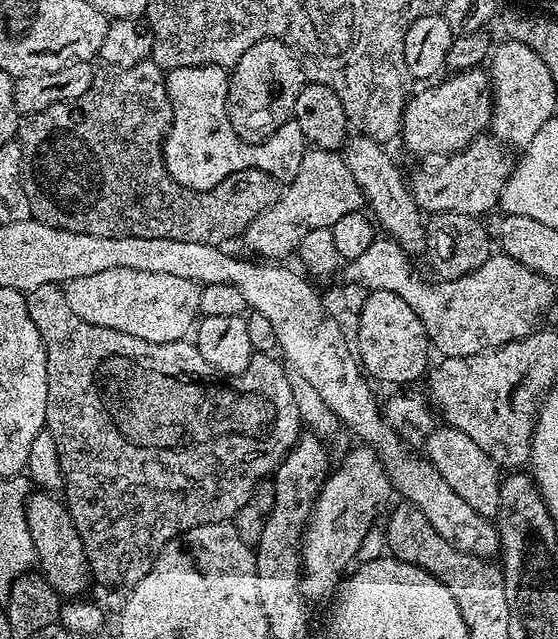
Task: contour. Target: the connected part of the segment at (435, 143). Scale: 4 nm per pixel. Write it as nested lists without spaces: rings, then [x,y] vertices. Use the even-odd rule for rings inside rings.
[[[472,67],[448,77],[450,79],[437,81],[442,83],[434,82],[429,85],[434,87],[429,87],[418,95],[416,92],[405,104],[400,138],[405,139],[405,147],[413,155],[420,151],[464,151],[468,143],[490,130],[493,122],[493,97],[488,70]]]

